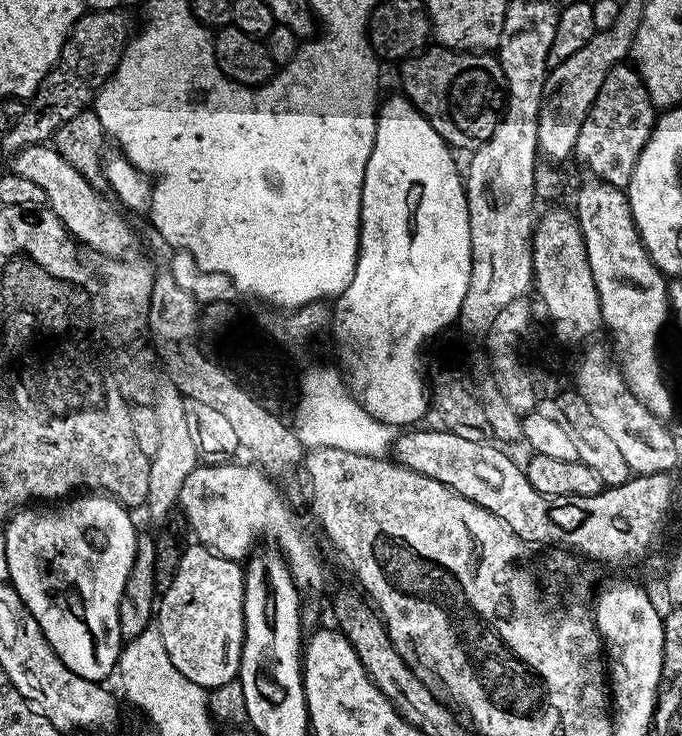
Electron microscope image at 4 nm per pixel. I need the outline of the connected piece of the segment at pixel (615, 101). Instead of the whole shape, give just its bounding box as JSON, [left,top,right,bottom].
[575,63,658,189]

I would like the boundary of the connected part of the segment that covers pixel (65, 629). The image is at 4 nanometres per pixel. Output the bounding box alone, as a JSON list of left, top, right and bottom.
[3,494,138,682]

